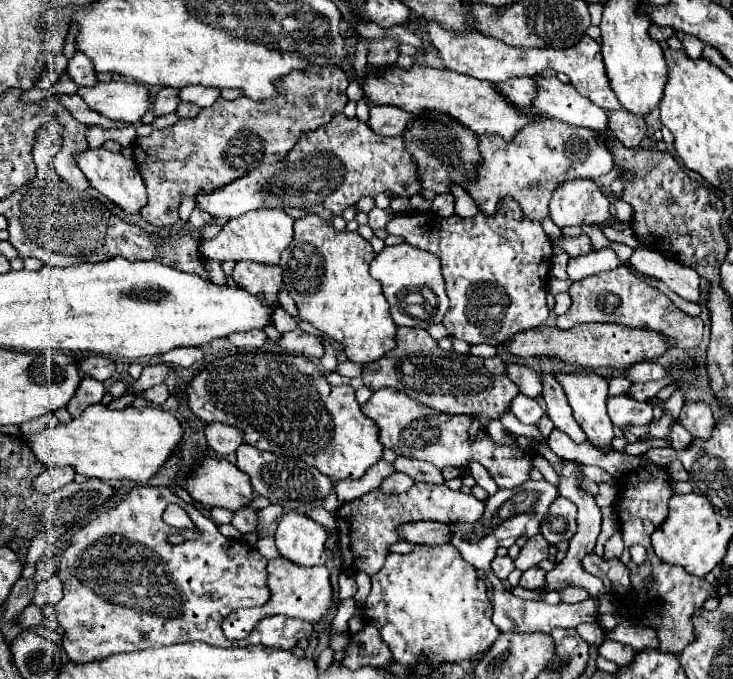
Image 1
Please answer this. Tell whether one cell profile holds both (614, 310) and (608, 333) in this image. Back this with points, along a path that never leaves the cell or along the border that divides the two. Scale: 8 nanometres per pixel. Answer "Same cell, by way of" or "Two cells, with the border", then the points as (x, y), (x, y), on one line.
Two cells, with the border (557, 327), (561, 330), (566, 330), (573, 328), (577, 324), (615, 323), (630, 326), (631, 328), (656, 330), (664, 335)

